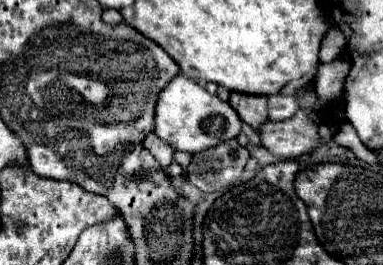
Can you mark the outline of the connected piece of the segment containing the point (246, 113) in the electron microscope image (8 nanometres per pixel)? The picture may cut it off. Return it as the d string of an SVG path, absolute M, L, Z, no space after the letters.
M230 92L230 106L238 112L242 122L250 124L254 130L262 122L268 120L266 112L266 96L256 96L256 94L242 94L242 92Z

